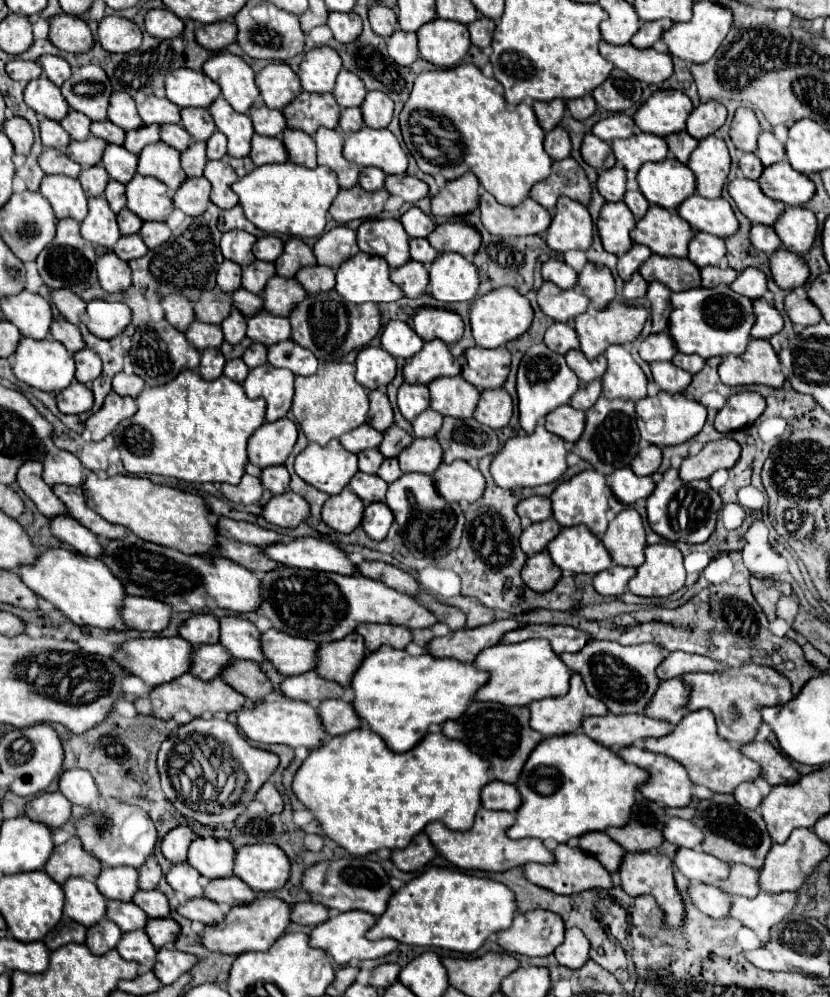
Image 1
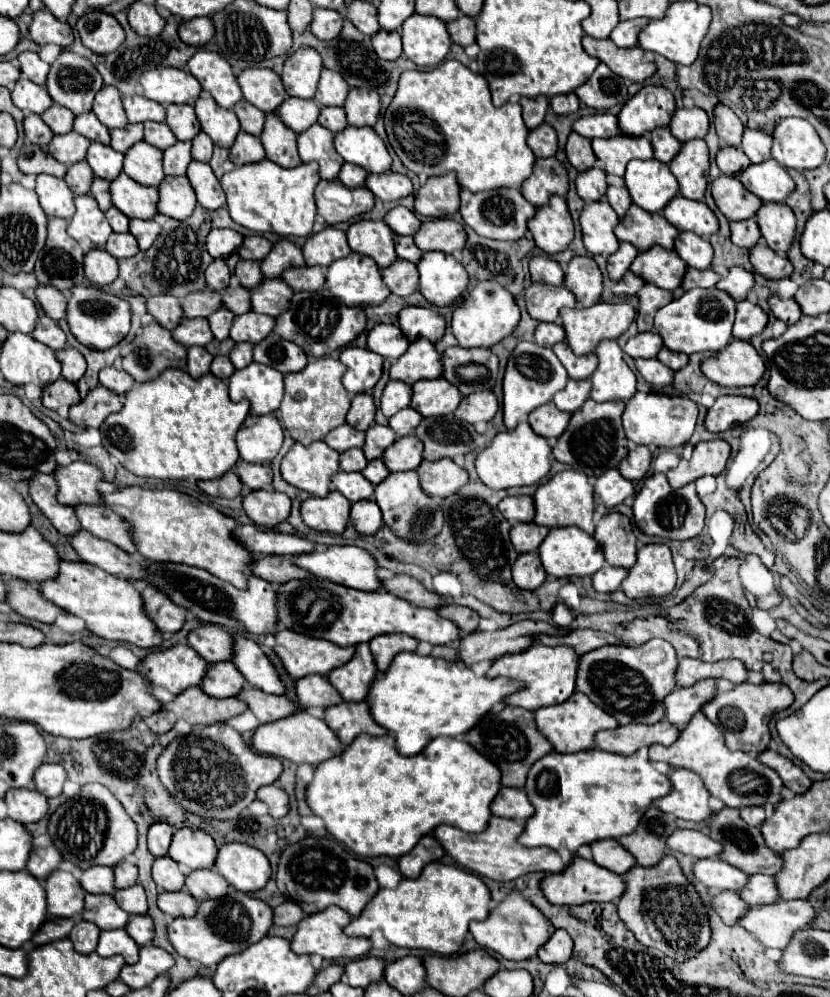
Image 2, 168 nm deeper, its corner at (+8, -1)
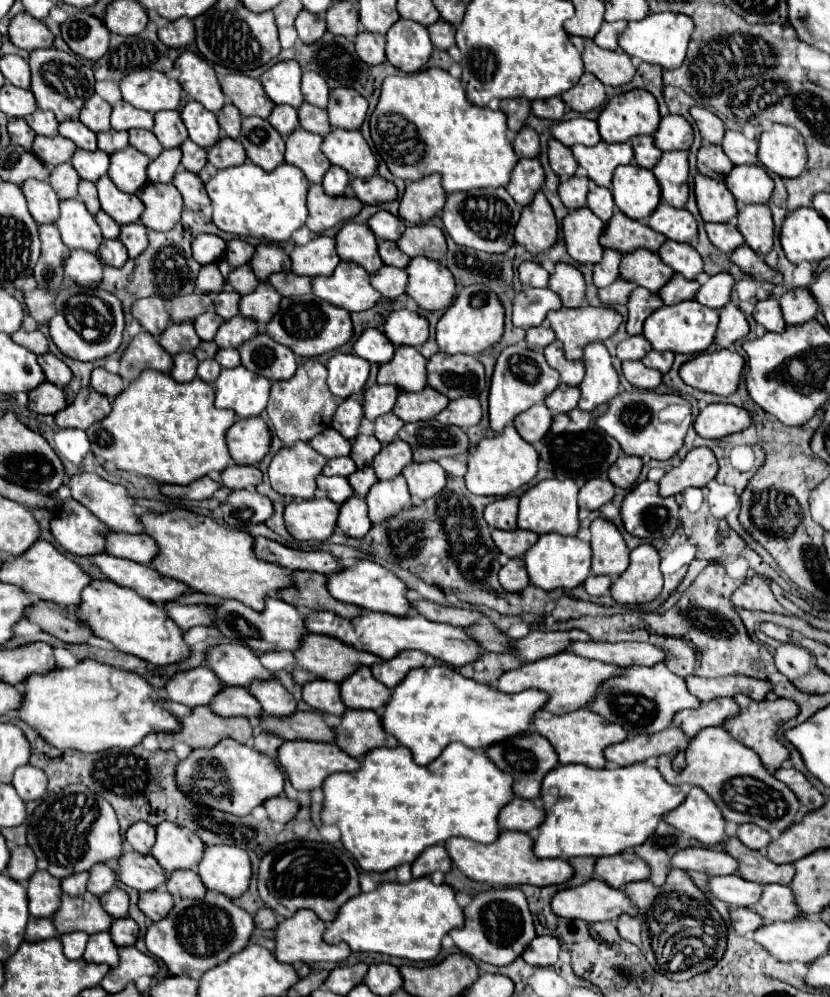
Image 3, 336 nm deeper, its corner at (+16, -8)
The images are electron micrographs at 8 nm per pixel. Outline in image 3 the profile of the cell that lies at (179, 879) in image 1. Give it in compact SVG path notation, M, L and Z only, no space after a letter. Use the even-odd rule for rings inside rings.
M126 852L118 858L118 866L114 872L122 884L136 888L138 892L156 890L166 882L164 870L150 854L144 856L138 852Z

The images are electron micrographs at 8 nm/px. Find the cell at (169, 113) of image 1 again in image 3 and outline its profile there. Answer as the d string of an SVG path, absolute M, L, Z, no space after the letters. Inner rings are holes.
M124 100L112 106L112 128L114 130L132 130L132 128L152 130L152 126L154 126L154 116L150 112L128 106Z

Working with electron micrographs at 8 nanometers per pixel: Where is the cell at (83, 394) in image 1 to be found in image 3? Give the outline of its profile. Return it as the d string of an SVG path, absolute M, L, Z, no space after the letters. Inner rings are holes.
M48 380L42 382L38 388L28 392L28 410L36 414L56 414L66 408L66 398L62 388L50 384Z

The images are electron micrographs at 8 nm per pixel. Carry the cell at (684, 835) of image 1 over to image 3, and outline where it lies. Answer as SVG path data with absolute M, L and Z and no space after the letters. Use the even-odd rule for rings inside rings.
M686 848L672 858L672 868L706 872L708 876L738 874L738 862L722 850L712 848Z

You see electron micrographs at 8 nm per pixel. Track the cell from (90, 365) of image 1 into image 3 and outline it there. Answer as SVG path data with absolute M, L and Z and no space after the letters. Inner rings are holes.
M50 352L38 356L38 364L44 370L46 380L52 382L52 384L58 384L60 388L64 388L68 384L68 380L72 378L72 372L68 370L68 366L60 358L50 354Z

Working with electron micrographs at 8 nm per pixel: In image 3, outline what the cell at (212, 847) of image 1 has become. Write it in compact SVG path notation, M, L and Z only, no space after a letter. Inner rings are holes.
M164 822L156 826L156 844L152 846L152 856L166 872L190 870L202 860L204 844L188 828Z

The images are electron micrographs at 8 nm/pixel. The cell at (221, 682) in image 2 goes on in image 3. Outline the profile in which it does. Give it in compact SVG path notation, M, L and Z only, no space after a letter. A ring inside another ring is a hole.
M224 686L224 690L210 704L210 710L224 718L244 716L254 722L264 714L260 702L256 702L256 698L246 688L232 688L232 686Z

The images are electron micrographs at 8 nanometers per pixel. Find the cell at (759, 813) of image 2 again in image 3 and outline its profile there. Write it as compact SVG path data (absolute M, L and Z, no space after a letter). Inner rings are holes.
M742 824L742 826L738 826L736 836L738 836L740 842L742 842L744 846L748 846L750 850L764 850L764 848L768 848L768 844L772 842L770 834L764 832L762 828L758 828L756 824Z

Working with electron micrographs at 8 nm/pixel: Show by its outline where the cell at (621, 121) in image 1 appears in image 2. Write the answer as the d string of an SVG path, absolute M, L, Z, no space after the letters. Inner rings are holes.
M612 113L586 115L574 123L574 131L580 133L582 137L588 137L588 139L594 139L594 137L610 139L610 137L616 137L620 133L618 117Z

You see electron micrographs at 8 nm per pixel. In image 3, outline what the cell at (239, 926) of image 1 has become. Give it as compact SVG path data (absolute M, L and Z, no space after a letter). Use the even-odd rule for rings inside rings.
M208 890L204 900L176 900L164 920L148 926L144 942L148 952L168 966L170 974L186 974L198 980L206 970L240 952L248 944L254 928L254 920L246 910L234 906L232 900L220 892Z

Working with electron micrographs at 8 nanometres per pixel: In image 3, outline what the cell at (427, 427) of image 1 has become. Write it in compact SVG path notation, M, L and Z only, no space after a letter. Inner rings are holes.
M392 412L384 414L384 416L380 416L380 418L374 420L374 436L382 444L388 444L388 442L392 442L396 438L396 434L398 434L398 430L402 426L404 426L404 422L398 416L394 416Z

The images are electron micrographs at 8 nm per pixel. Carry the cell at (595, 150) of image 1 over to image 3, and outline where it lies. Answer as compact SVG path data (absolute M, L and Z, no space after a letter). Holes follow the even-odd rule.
M554 138L548 140L548 160L550 160L550 168L560 178L570 178L578 170L578 164L576 164L570 148Z

